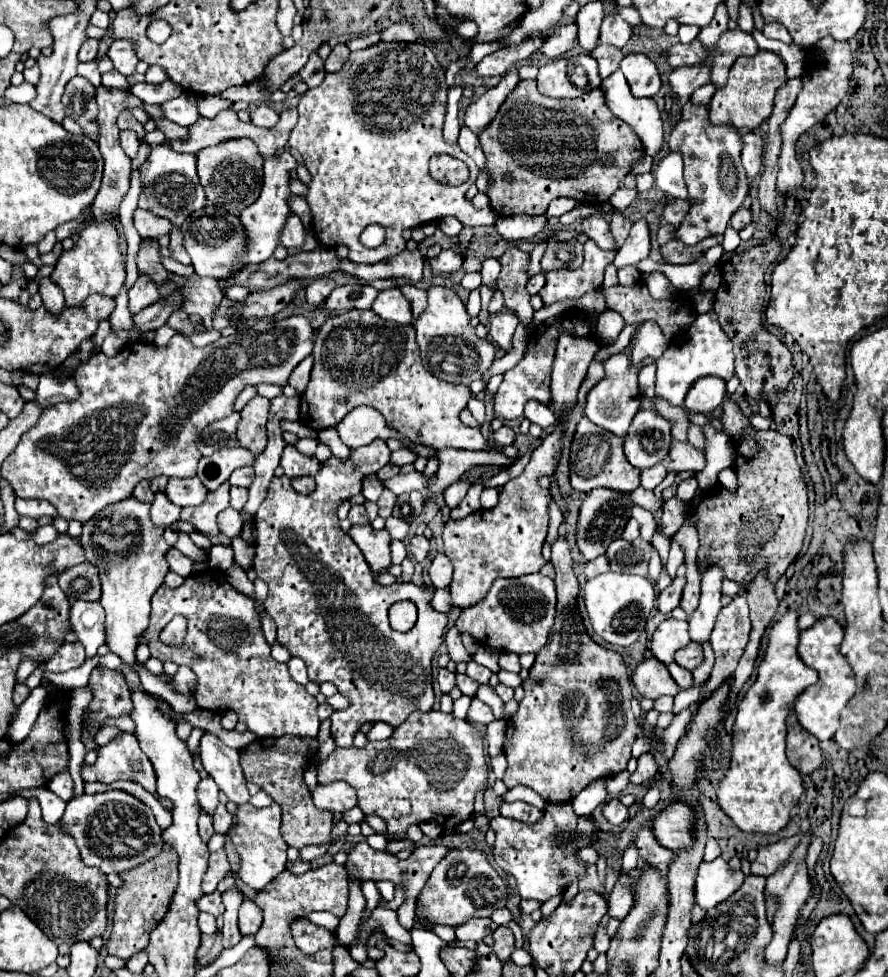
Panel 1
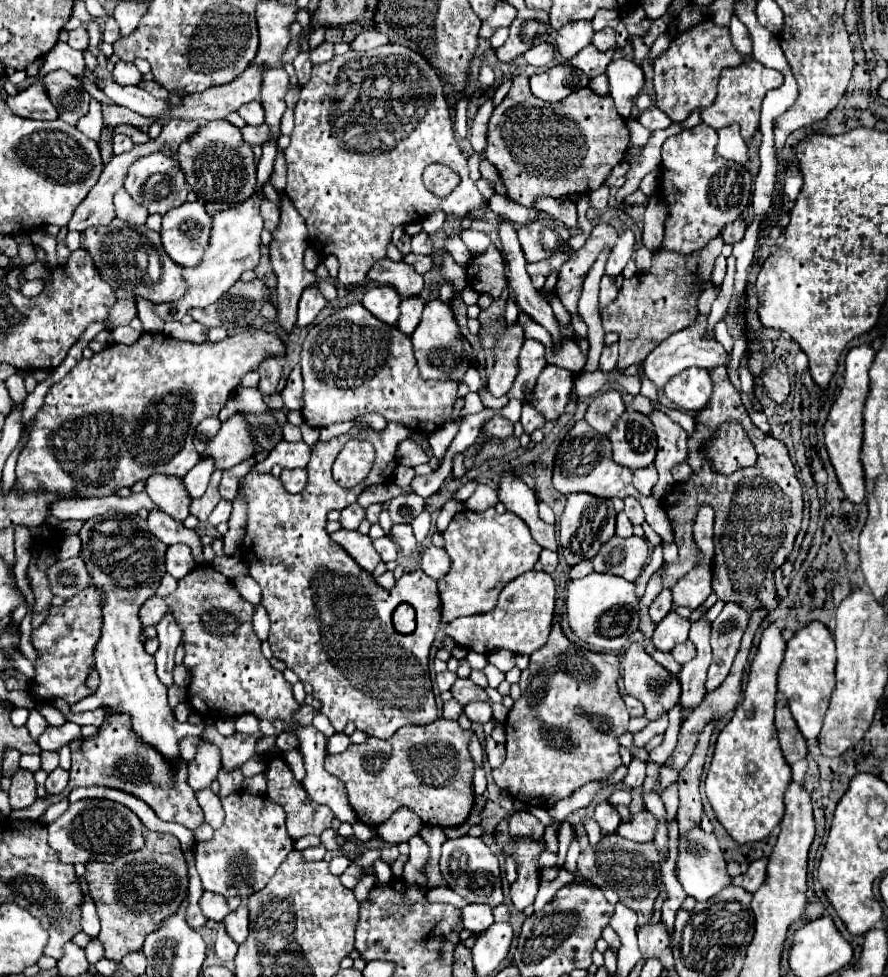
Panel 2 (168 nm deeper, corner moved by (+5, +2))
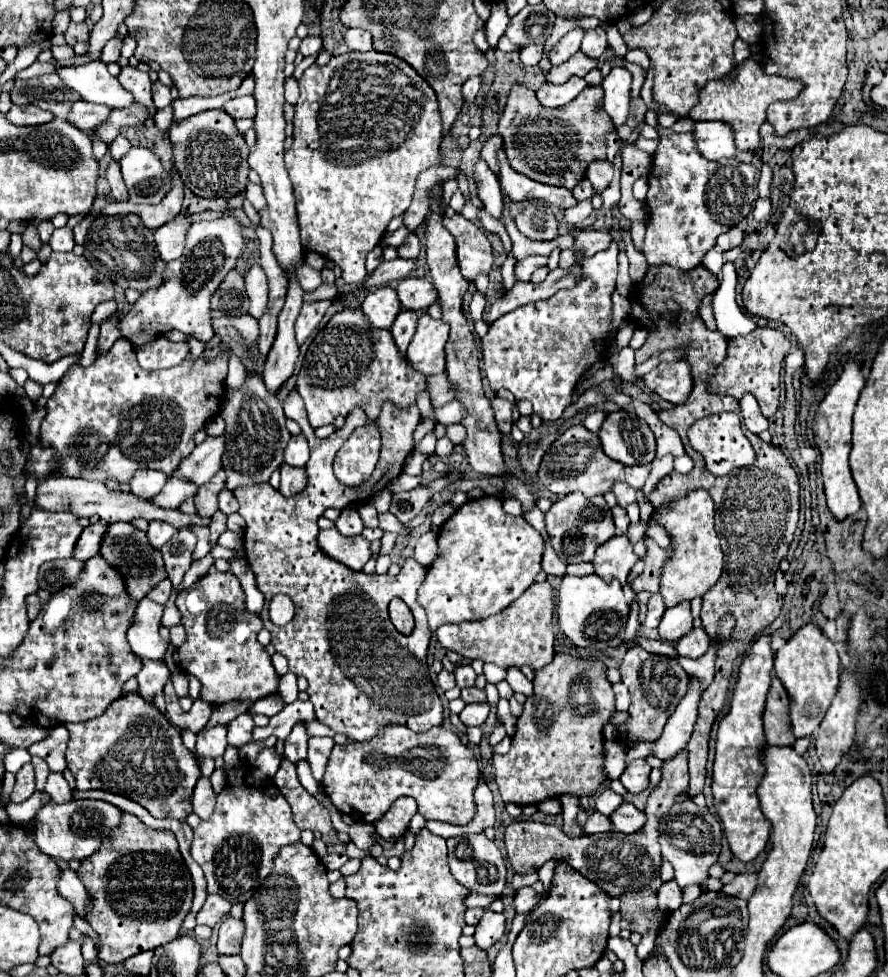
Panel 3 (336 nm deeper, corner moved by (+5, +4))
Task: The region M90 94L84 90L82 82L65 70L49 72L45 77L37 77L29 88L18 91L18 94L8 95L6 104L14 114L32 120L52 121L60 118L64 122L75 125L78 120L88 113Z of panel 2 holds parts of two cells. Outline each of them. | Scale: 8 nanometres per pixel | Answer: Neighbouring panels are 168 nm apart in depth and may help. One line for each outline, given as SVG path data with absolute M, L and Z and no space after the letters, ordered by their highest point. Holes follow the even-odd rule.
M56 70L45 75L45 84L60 120L75 125L88 113L91 96L79 78L65 70Z
M37 77L29 88L18 91L18 94L8 95L6 104L14 114L32 120L52 121L59 118L57 108L50 101L45 77Z

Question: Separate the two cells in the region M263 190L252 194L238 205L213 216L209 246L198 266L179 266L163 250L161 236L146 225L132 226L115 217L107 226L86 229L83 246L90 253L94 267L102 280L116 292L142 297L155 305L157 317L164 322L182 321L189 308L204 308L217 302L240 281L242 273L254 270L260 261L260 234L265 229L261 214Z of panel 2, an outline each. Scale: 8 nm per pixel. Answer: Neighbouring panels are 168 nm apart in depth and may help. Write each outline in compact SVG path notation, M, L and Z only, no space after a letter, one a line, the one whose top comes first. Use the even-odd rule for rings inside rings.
M263 190L252 194L250 198L238 205L231 205L228 210L217 212L213 216L212 232L209 246L198 266L185 267L186 283L189 285L185 297L177 302L163 302L155 305L157 317L164 322L182 321L189 308L204 308L217 302L223 294L240 281L242 273L254 270L260 261L260 247L263 245L260 234L265 229L261 214L262 201L265 200Z
M115 217L107 226L86 229L83 246L90 253L94 267L102 280L116 292L133 297L142 297L154 305L177 302L185 297L189 285L186 283L183 266L173 262L163 250L161 236L146 225L132 226Z

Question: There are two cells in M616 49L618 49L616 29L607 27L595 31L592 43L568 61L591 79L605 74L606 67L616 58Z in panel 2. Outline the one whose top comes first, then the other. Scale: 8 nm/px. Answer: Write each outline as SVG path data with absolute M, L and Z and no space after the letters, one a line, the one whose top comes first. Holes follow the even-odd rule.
M607 27L595 31L591 44L594 44L600 51L615 51L618 49L616 29Z
M590 43L568 61L574 68L582 70L582 73L591 79L605 74L606 67L610 65L610 62L613 62L614 58L616 58L614 50L600 51Z

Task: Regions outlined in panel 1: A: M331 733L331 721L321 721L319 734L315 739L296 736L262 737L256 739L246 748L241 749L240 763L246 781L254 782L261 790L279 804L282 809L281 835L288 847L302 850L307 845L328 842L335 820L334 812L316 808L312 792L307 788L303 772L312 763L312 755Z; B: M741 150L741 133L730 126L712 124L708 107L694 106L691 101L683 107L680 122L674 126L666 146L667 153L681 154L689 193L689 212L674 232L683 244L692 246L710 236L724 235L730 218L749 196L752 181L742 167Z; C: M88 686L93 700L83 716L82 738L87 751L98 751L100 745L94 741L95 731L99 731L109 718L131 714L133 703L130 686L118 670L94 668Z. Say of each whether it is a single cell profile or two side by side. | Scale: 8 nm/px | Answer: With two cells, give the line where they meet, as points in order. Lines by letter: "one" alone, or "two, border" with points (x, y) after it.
A: one
B: one
C: one

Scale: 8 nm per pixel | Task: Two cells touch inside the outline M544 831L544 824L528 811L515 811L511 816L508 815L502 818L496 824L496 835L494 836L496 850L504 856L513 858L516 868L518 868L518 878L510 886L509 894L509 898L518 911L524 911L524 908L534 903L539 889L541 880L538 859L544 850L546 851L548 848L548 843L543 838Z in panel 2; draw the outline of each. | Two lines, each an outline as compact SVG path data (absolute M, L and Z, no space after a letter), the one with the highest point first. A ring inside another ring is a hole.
M515 811L509 817L509 834L512 837L543 838L544 824L528 811Z
M509 815L496 824L494 842L496 850L514 859L518 878L510 886L509 898L518 911L534 903L540 880L538 859L548 848L544 838L512 837L509 834Z

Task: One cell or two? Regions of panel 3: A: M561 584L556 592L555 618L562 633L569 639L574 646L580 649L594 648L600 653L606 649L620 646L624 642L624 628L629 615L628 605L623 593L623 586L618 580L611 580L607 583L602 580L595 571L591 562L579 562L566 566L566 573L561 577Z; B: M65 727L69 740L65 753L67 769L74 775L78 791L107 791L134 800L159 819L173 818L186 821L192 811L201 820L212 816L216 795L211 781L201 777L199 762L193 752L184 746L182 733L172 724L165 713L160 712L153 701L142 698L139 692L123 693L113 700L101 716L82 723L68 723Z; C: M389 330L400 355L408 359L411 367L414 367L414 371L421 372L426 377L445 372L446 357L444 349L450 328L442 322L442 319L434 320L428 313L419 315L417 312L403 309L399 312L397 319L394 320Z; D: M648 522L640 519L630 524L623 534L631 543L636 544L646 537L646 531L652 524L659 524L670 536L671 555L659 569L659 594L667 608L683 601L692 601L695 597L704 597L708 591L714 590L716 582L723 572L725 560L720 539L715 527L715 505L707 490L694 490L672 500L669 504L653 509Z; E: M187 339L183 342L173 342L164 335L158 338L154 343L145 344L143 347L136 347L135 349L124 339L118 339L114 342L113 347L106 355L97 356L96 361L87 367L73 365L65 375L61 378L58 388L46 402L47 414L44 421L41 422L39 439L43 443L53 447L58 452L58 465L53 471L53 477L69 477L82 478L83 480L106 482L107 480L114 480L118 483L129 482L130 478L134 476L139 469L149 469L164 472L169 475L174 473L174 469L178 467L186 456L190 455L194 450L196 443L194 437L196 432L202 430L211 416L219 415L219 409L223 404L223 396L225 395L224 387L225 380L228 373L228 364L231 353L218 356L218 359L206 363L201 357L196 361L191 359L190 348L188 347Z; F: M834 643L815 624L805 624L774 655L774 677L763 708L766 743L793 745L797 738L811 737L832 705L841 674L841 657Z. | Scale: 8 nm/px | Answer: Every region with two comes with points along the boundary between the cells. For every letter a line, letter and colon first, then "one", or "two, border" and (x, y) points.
A: two, border (566, 573), (579, 576), (594, 573)
B: two, border (200, 776), (192, 790), (191, 806), (193, 810)
C: two, border (419, 315), (413, 336), (407, 346), (405, 357)
D: one
E: two, border (135, 349), (137, 363), (143, 369), (149, 370), (175, 366), (189, 354)
F: two, border (774, 676), (785, 689), (789, 699), (790, 732), (796, 738)

